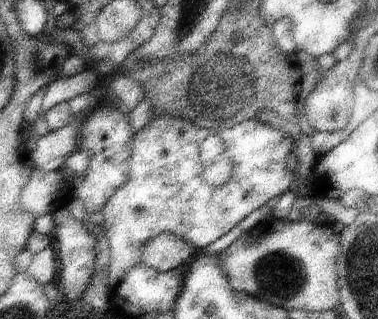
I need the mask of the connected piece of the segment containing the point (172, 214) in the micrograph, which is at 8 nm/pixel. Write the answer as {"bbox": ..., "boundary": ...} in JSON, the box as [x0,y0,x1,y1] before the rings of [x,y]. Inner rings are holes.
{"bbox":[102,115,296,291],"boundary":[[[162,115],[156,119],[150,119],[150,123],[134,135],[132,141],[132,157],[130,157],[130,175],[122,187],[116,189],[116,193],[110,197],[110,201],[104,205],[102,215],[102,231],[108,237],[110,245],[110,261],[108,261],[108,291],[124,279],[124,275],[140,263],[142,247],[160,233],[172,233],[174,237],[186,239],[198,249],[204,249],[224,233],[228,233],[236,223],[240,223],[246,215],[250,215],[254,209],[262,207],[272,197],[282,197],[292,185],[296,183],[296,171],[290,171],[286,167],[286,155],[294,151],[294,141],[278,129],[272,129],[268,123],[262,123],[258,119],[242,121],[230,129],[222,131],[206,131],[198,129],[194,123],[186,119],[176,119],[172,115]],[[234,161],[232,179],[226,181],[222,187],[212,187],[204,181],[202,169],[204,165]]]}

